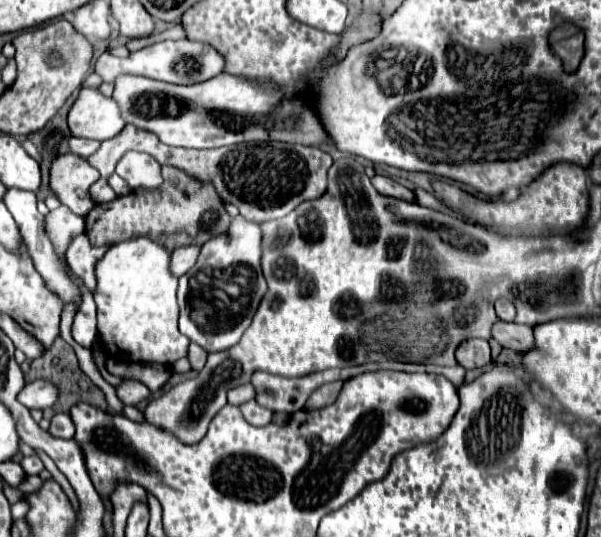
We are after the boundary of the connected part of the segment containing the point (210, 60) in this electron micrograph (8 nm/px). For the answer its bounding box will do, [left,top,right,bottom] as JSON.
[95,39,223,85]

